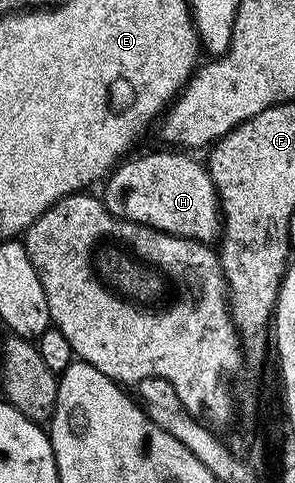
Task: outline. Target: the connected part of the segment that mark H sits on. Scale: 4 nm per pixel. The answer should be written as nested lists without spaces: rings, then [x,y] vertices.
[[[176,148],[164,149],[168,150],[156,150],[153,154],[140,154],[137,158],[129,157],[121,161],[103,183],[104,206],[115,218],[121,218],[123,222],[137,222],[143,226],[158,228],[162,232],[170,232],[174,236],[193,238],[195,242],[215,243],[222,234],[220,195],[216,192],[216,185],[207,165],[201,159],[199,162],[198,159],[191,158],[188,155],[191,153],[181,152]]]

